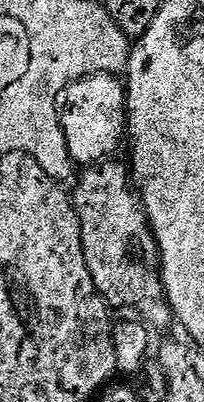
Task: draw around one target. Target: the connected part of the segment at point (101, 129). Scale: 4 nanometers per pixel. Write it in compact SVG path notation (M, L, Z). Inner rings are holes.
M99 72L96 80L84 80L76 88L66 86L60 92L60 120L64 120L64 132L68 132L68 141L63 145L80 164L90 166L94 160L100 160L115 150L126 136L126 105L124 103L125 85L116 81L110 72Z

